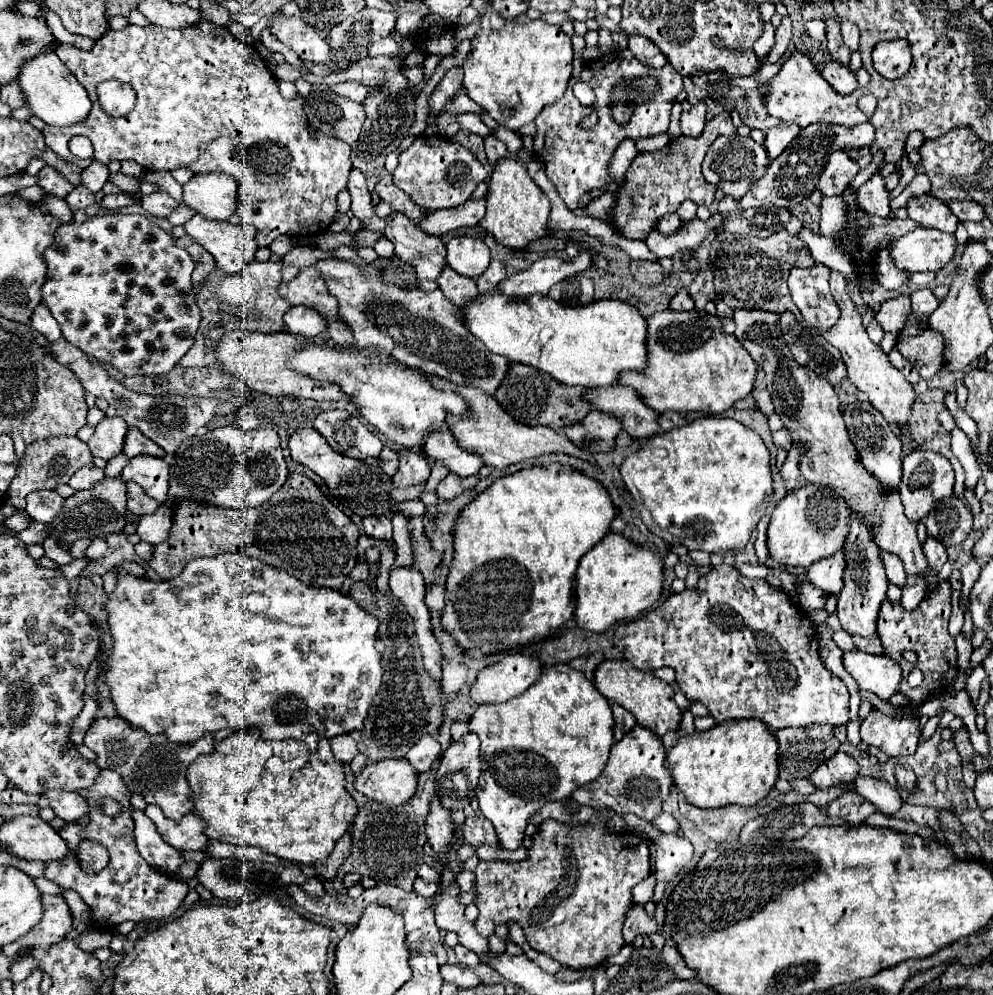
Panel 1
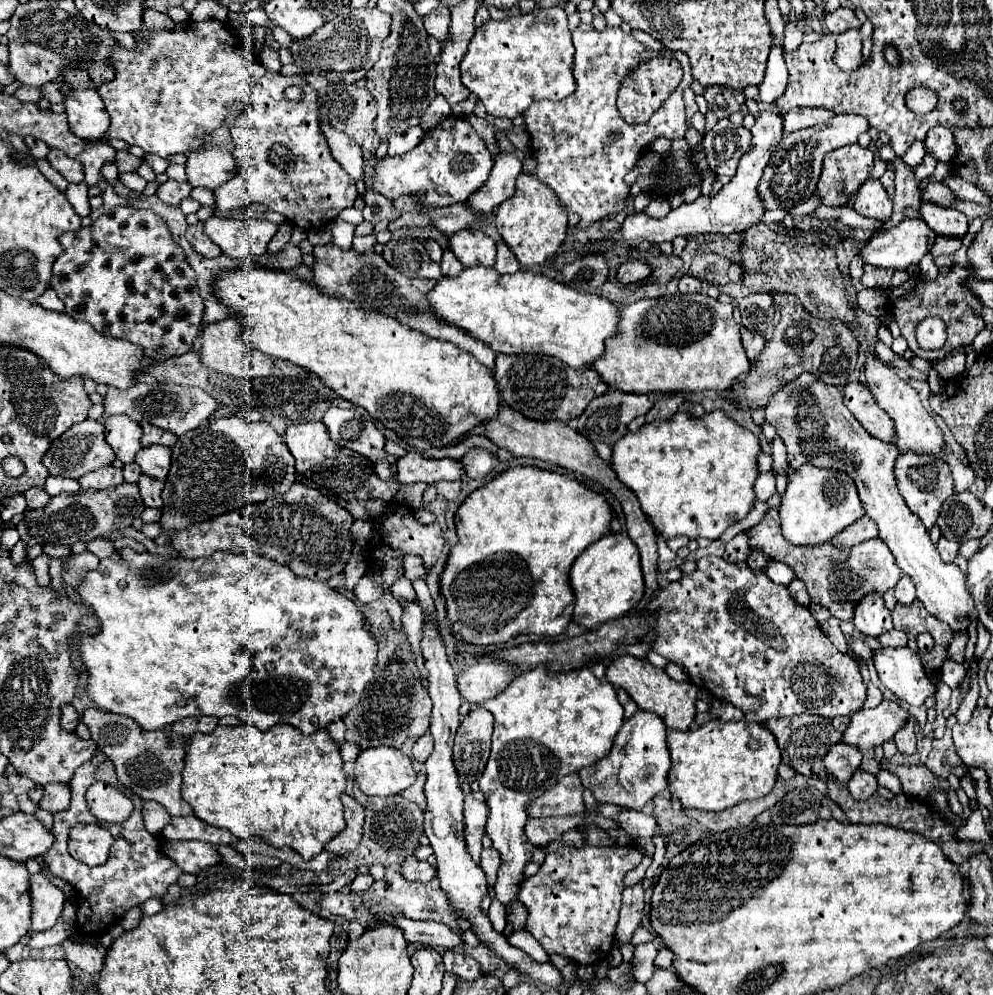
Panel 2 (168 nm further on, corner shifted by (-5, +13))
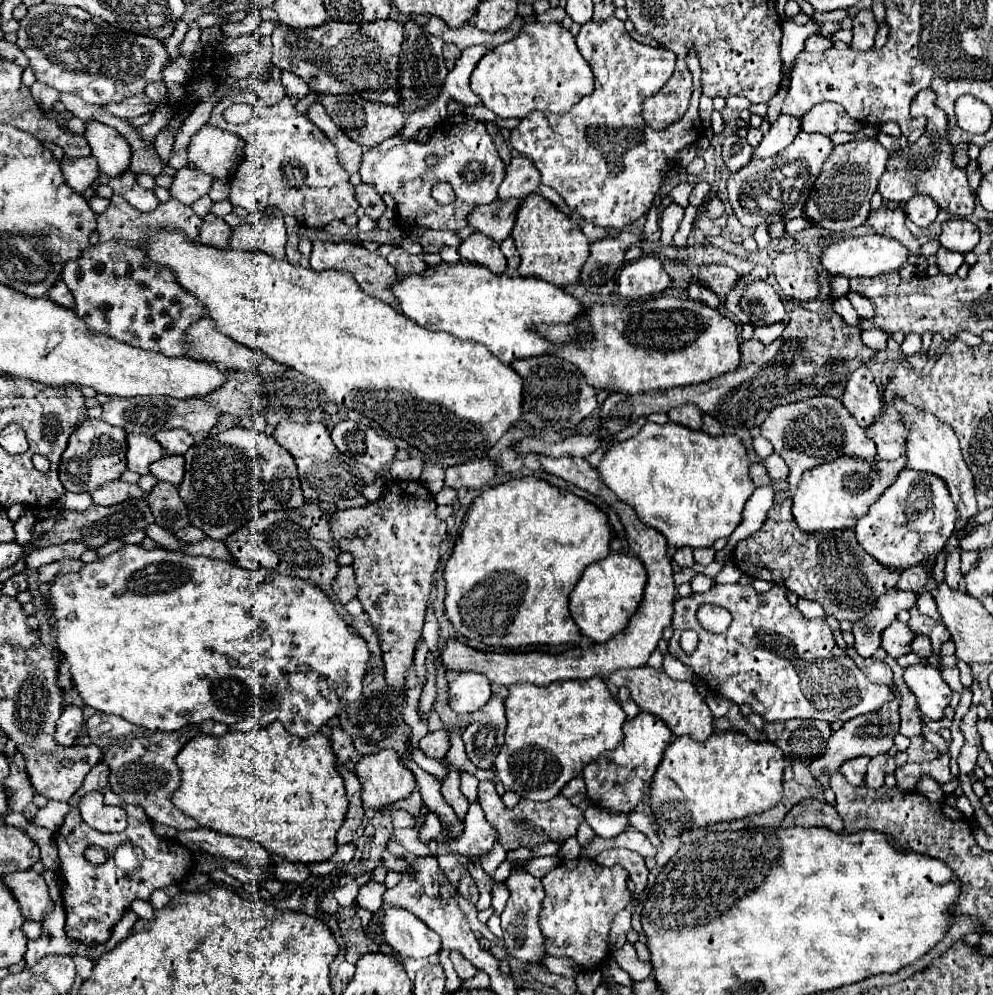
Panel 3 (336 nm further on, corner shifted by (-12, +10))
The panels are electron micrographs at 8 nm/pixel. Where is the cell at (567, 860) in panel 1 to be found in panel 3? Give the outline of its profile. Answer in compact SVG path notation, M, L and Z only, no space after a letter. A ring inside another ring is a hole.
M593 860L563 864L543 878L545 900L539 914L539 924L545 934L545 950L549 956L567 956L583 970L599 968L609 956L607 936L611 922L619 910L631 902L625 886L629 878L621 866L605 868Z

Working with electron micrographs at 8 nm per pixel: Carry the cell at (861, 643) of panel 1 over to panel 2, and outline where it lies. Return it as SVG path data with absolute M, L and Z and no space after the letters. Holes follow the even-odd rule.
M896 629L886 631L884 635L878 635L876 639L878 639L884 647L904 647L904 645L908 643L906 633L904 633L904 631L896 631Z

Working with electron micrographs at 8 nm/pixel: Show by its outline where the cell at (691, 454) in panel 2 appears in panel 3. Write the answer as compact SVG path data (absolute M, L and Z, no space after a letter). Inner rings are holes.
M647 422L635 436L611 446L599 462L597 472L603 484L613 490L621 502L629 504L645 526L661 532L667 546L675 548L705 548L713 546L719 538L729 538L741 524L745 502L755 490L755 484L749 478L747 450L737 436L711 438L705 432L689 430L675 422L665 426Z

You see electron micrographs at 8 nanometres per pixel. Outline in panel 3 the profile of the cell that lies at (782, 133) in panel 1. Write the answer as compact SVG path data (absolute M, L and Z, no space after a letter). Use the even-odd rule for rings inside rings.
M817 104L803 116L803 132L817 134L833 134L833 132L861 132L863 124L845 114L845 110L837 104Z

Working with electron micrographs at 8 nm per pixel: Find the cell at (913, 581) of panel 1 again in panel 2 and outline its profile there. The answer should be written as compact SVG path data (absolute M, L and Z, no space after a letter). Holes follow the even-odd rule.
M902 575L902 579L894 587L894 595L896 595L896 601L904 603L904 605L910 605L916 599L916 589L914 589L914 583L908 575Z

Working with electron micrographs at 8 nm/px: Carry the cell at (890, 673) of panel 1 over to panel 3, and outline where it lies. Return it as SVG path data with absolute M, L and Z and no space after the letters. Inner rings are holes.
M909 666L905 668L905 682L909 690L917 696L919 710L929 720L943 720L945 708L951 702L951 688L941 678L939 670L933 666Z

